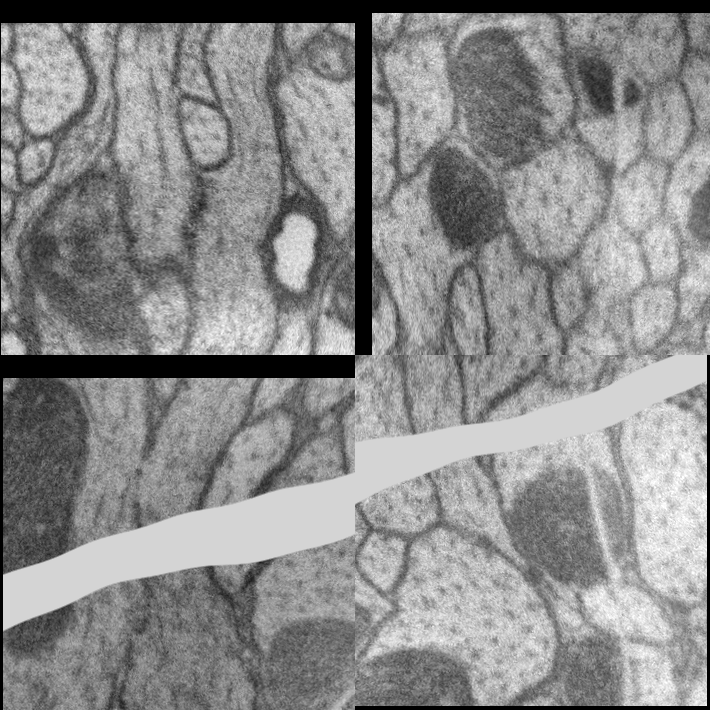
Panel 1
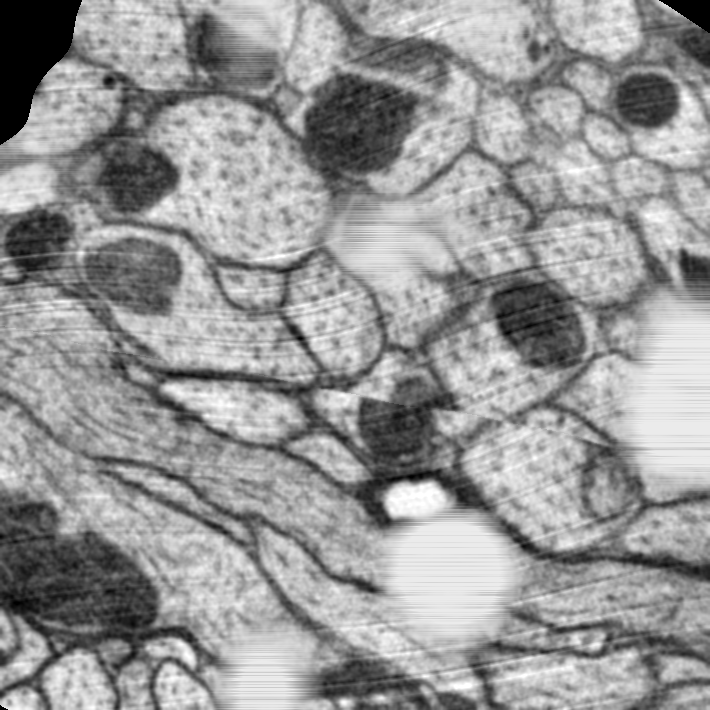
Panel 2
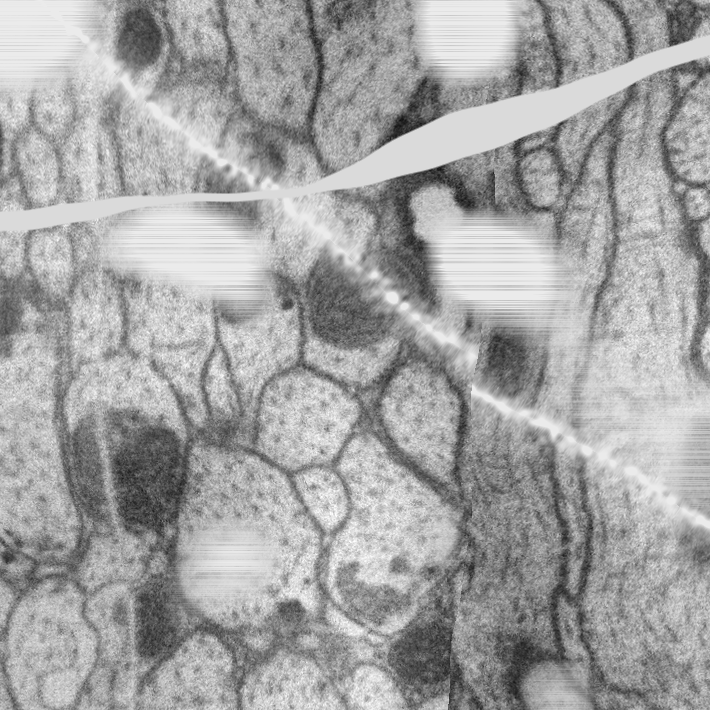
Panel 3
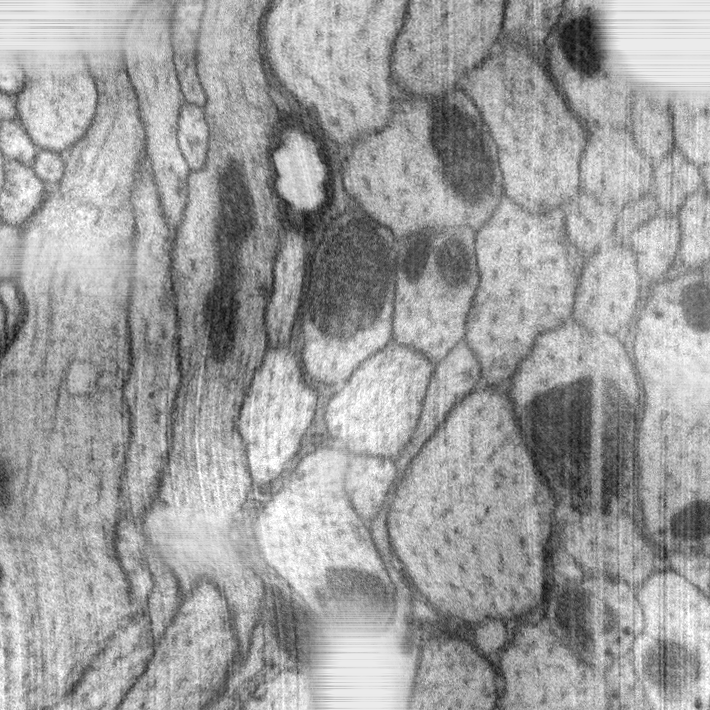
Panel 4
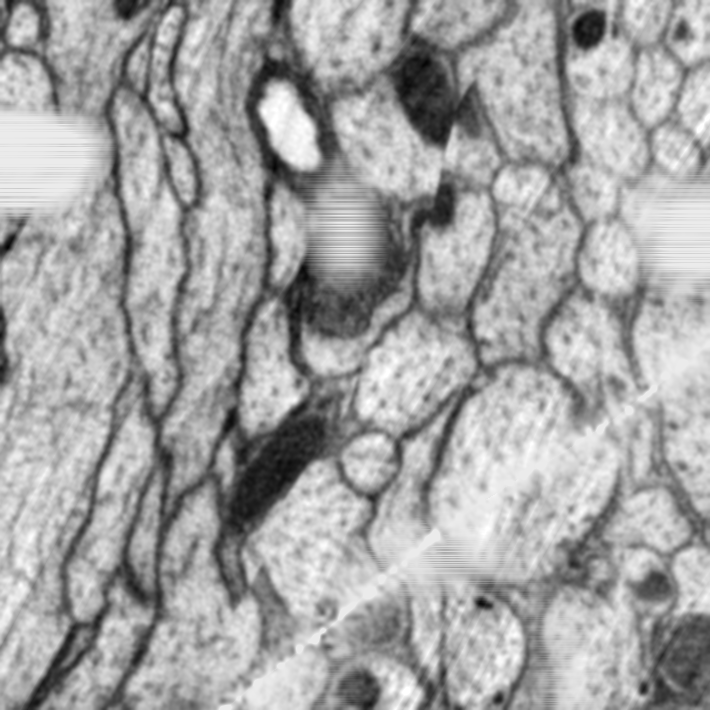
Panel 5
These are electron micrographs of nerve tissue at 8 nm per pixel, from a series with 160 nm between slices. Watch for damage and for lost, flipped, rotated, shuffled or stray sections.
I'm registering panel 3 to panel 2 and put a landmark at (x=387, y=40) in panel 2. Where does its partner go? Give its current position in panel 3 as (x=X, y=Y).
(x=84, y=517)

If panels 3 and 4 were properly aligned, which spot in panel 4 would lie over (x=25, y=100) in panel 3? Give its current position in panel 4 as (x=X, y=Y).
(x=680, y=149)

